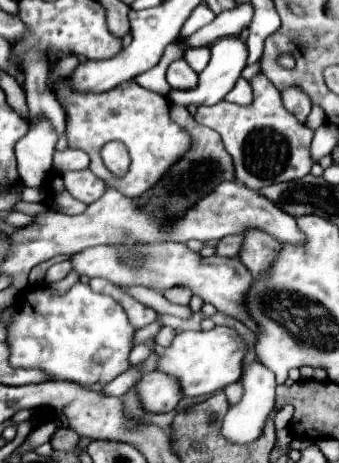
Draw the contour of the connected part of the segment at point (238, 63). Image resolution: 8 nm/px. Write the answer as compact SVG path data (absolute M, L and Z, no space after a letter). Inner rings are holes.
M236 36L220 38L218 42L214 42L210 46L210 62L200 72L200 82L198 82L196 90L170 90L168 98L170 98L170 102L174 100L172 104L180 104L180 106L188 106L188 104L212 106L212 104L218 104L228 94L228 90L232 90L232 86L240 78L240 72L244 70L246 62L248 62L248 48L240 38L236 38Z

